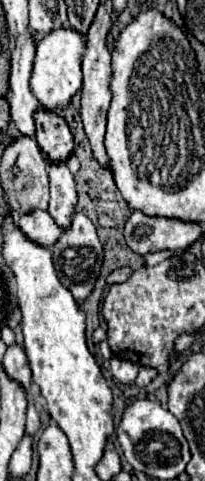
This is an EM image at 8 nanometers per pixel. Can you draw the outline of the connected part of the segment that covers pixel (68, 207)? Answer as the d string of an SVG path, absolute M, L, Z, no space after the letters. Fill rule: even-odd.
M48 164L50 176L50 208L48 214L54 218L56 226L68 230L72 224L72 214L76 208L76 184L74 176L68 172L66 164Z

